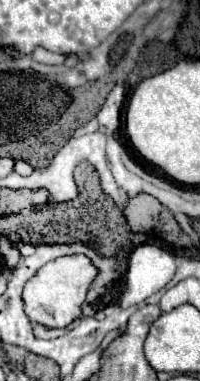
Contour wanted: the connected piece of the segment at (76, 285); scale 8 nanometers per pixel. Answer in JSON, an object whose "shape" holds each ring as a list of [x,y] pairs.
{"shape":[[[75,253],[75,255],[63,255],[57,257],[49,263],[45,263],[25,285],[23,289],[23,303],[25,303],[25,313],[31,321],[43,325],[43,327],[67,327],[69,323],[73,323],[75,319],[83,317],[83,303],[85,303],[85,295],[91,287],[91,283],[97,279],[99,269],[93,265],[93,261],[83,255],[83,253]]]}

